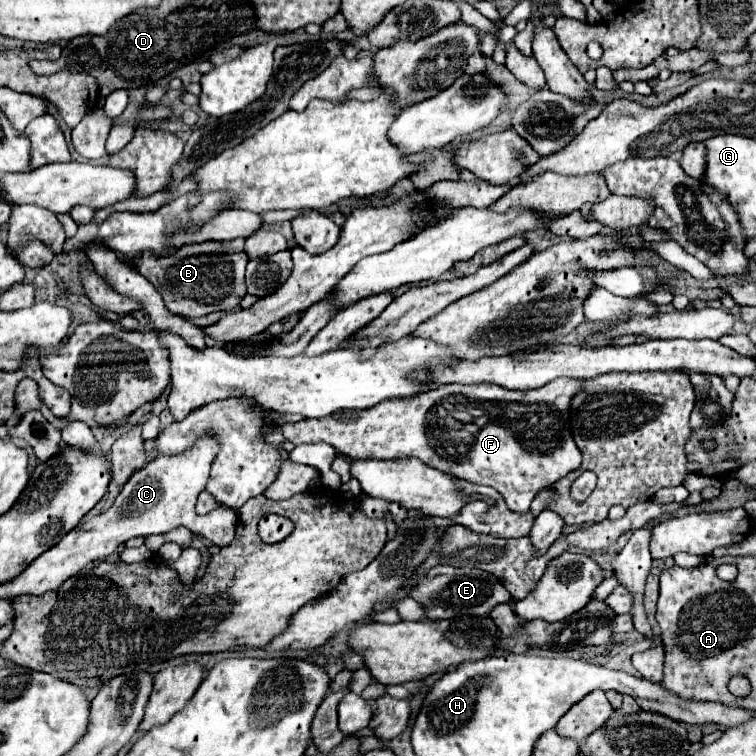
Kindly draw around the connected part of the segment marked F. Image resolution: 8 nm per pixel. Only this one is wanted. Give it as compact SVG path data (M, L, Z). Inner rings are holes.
M558 378L542 388L534 390L502 390L496 384L448 384L438 390L424 392L414 398L386 400L376 404L370 410L356 412L358 418L342 422L332 416L300 420L282 424L282 434L292 444L310 444L310 442L326 442L336 448L336 452L352 456L352 458L400 458L414 456L422 460L430 468L438 468L450 476L468 480L472 484L486 484L500 492L508 508L516 514L526 514L534 496L554 484L556 480L568 476L572 470L580 468L580 452L570 436L568 424L568 404L582 388L582 380Z

